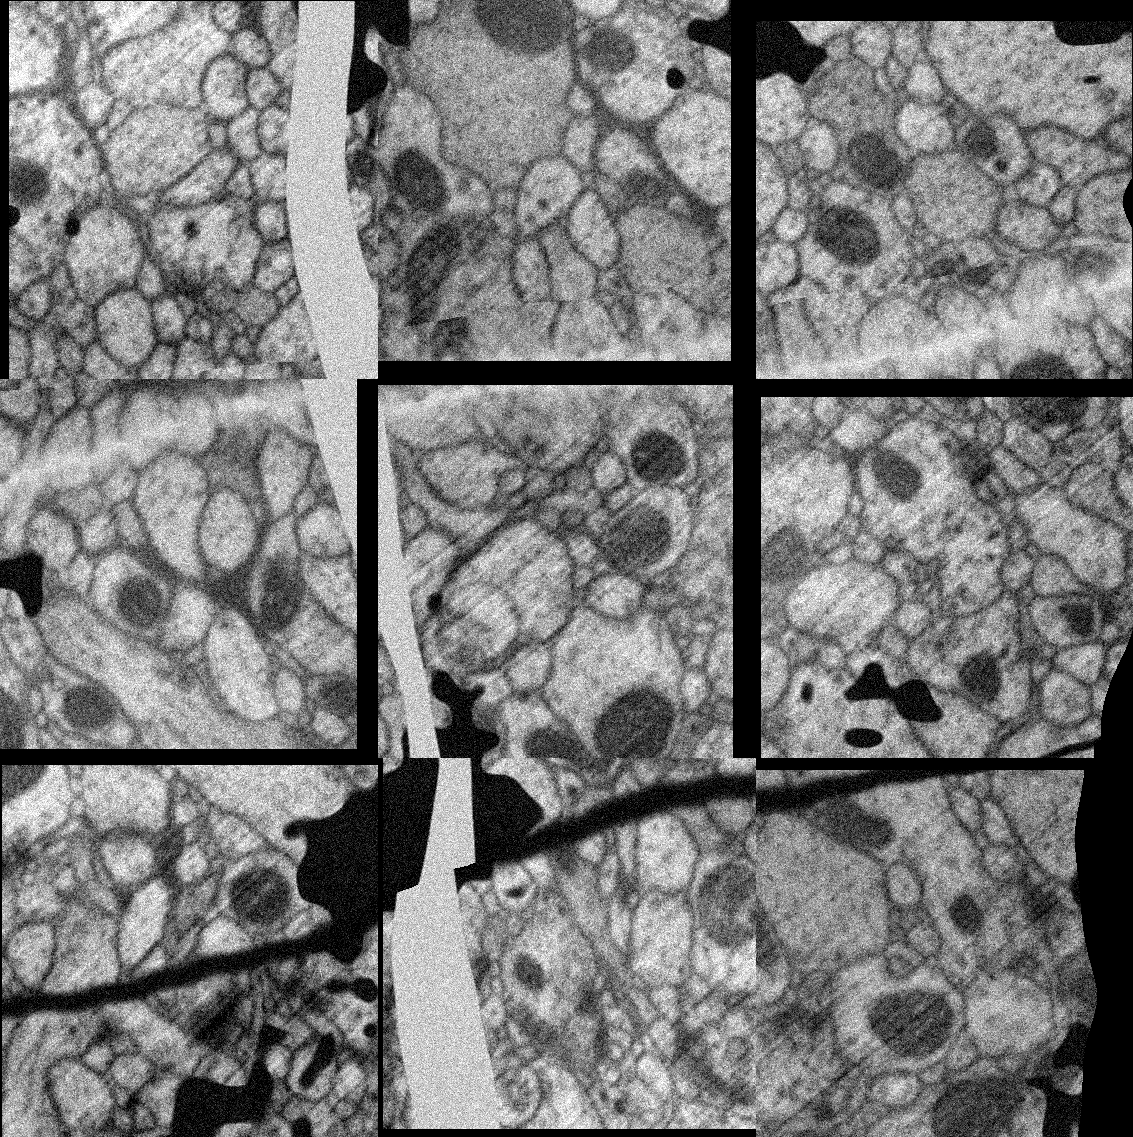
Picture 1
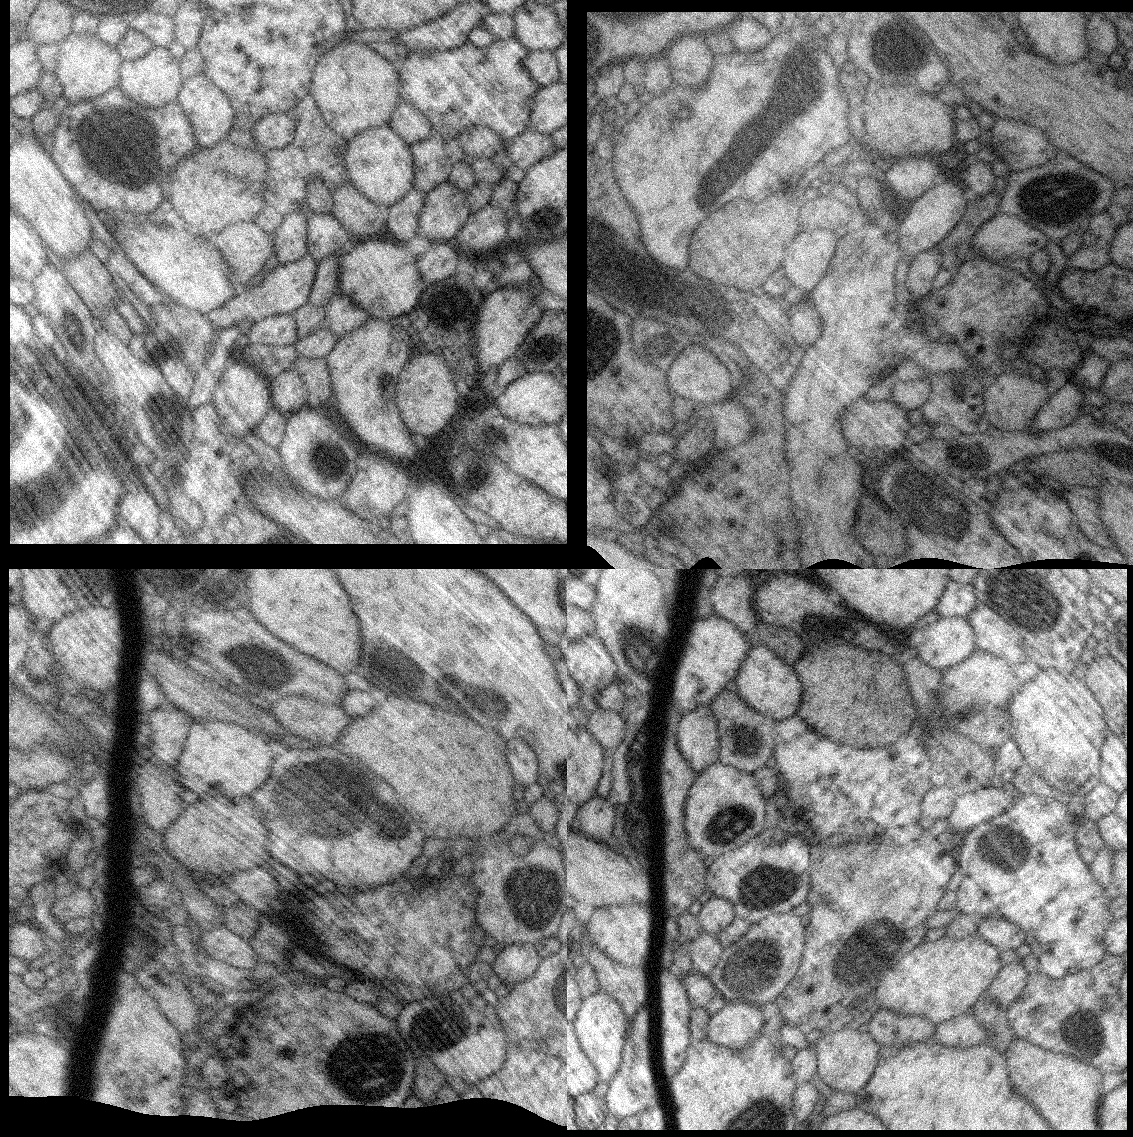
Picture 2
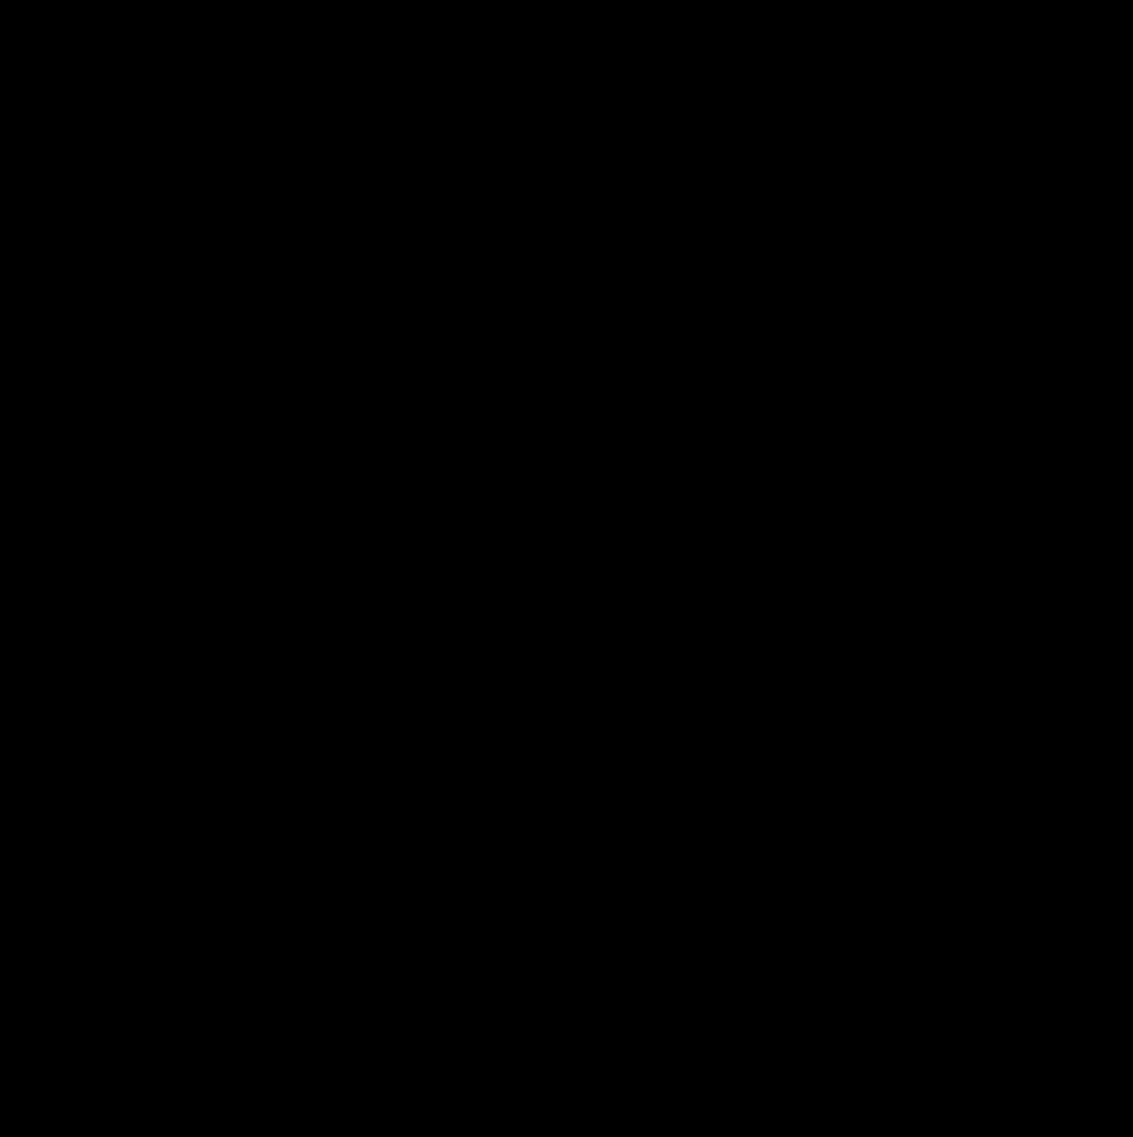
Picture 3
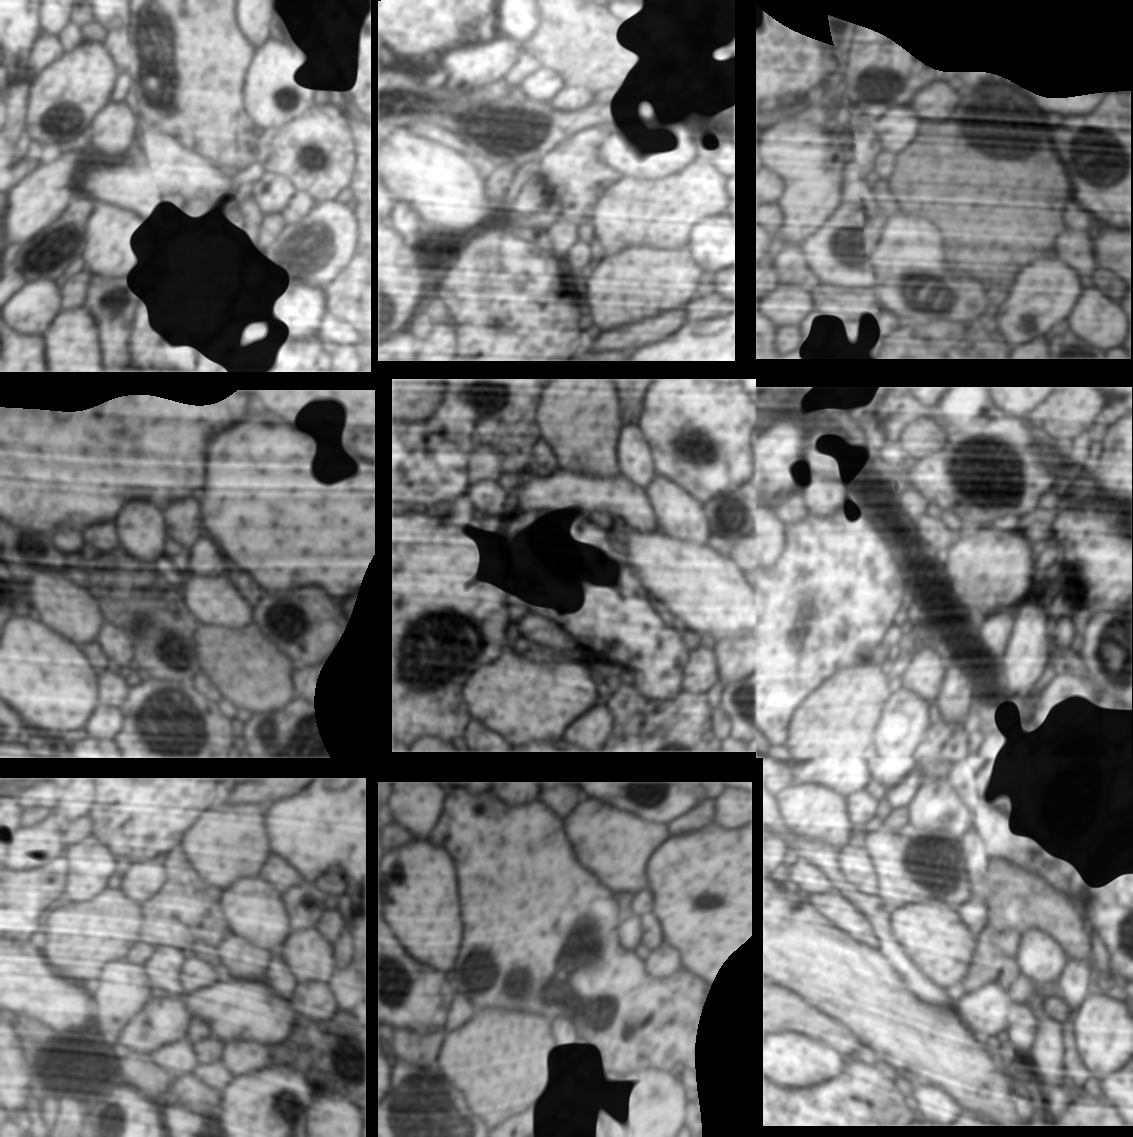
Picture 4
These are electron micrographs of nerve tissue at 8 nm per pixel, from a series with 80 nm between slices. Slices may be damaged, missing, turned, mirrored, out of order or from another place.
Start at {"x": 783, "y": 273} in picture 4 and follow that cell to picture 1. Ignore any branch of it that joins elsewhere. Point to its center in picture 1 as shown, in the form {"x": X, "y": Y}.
{"x": 276, "y": 128}

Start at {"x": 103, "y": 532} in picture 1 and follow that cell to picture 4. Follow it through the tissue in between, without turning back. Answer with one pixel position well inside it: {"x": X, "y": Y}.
{"x": 184, "y": 1125}

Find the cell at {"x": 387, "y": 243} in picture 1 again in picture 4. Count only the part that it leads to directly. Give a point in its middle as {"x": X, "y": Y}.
{"x": 121, "y": 44}

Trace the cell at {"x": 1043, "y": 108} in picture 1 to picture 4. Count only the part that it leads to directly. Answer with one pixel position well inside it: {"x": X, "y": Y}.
{"x": 286, "y": 510}

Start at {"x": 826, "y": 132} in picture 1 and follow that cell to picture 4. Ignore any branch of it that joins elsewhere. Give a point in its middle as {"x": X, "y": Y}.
{"x": 115, "y": 643}

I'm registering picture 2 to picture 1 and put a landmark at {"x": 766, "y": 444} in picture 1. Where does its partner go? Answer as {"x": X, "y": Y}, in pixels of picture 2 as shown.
{"x": 860, "y": 846}

